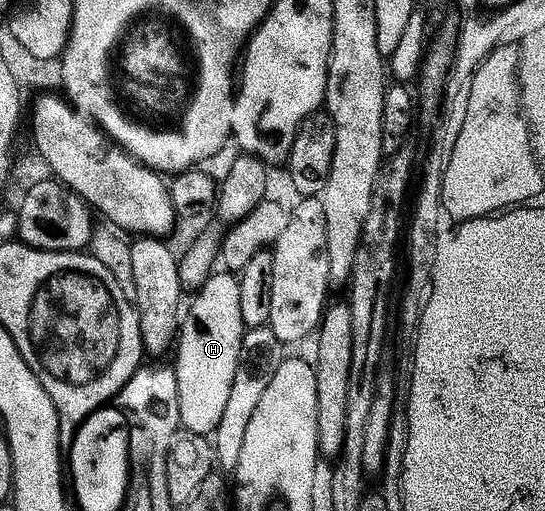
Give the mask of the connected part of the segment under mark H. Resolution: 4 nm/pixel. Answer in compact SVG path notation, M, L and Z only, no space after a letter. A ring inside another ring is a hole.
M215 272L210 280L197 290L195 297L198 298L195 299L190 314L187 317L185 314L180 325L180 336L176 341L178 365L173 366L173 371L178 380L178 406L182 416L181 428L188 433L210 437L217 433L220 419L224 419L224 411L227 410L228 399L231 398L233 380L236 379L238 360L241 357L244 324L241 317L239 278L233 272Z

